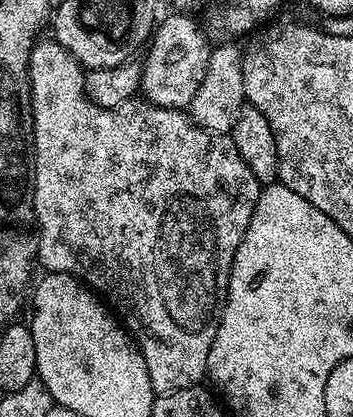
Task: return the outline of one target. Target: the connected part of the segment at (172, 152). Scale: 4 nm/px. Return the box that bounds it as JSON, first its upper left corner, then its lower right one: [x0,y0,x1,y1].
[27,38,261,396]

